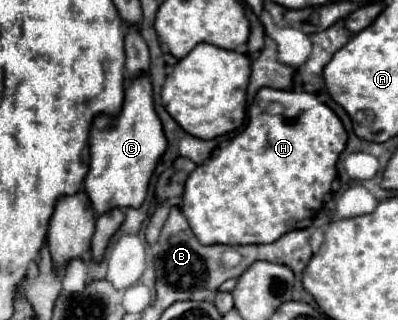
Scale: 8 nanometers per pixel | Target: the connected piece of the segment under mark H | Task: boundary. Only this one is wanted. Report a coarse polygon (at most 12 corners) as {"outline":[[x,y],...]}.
{"outline":[[260,89],[186,181],[204,245],[274,243],[318,213],[346,131]]}

